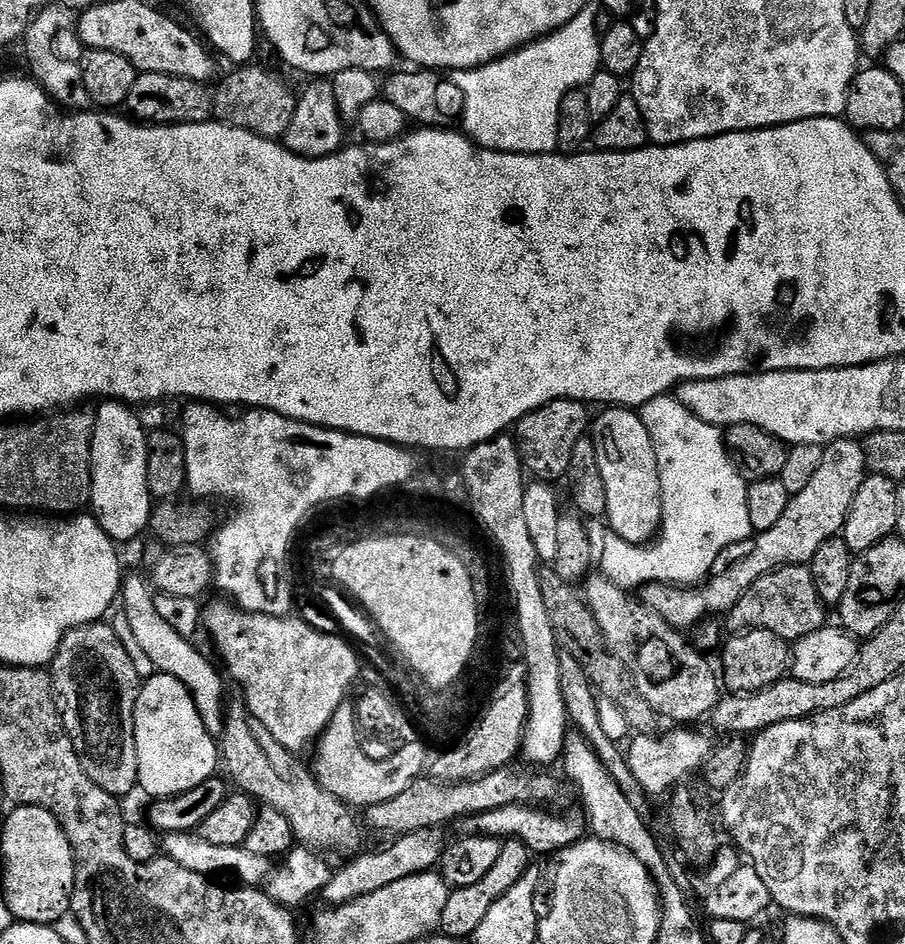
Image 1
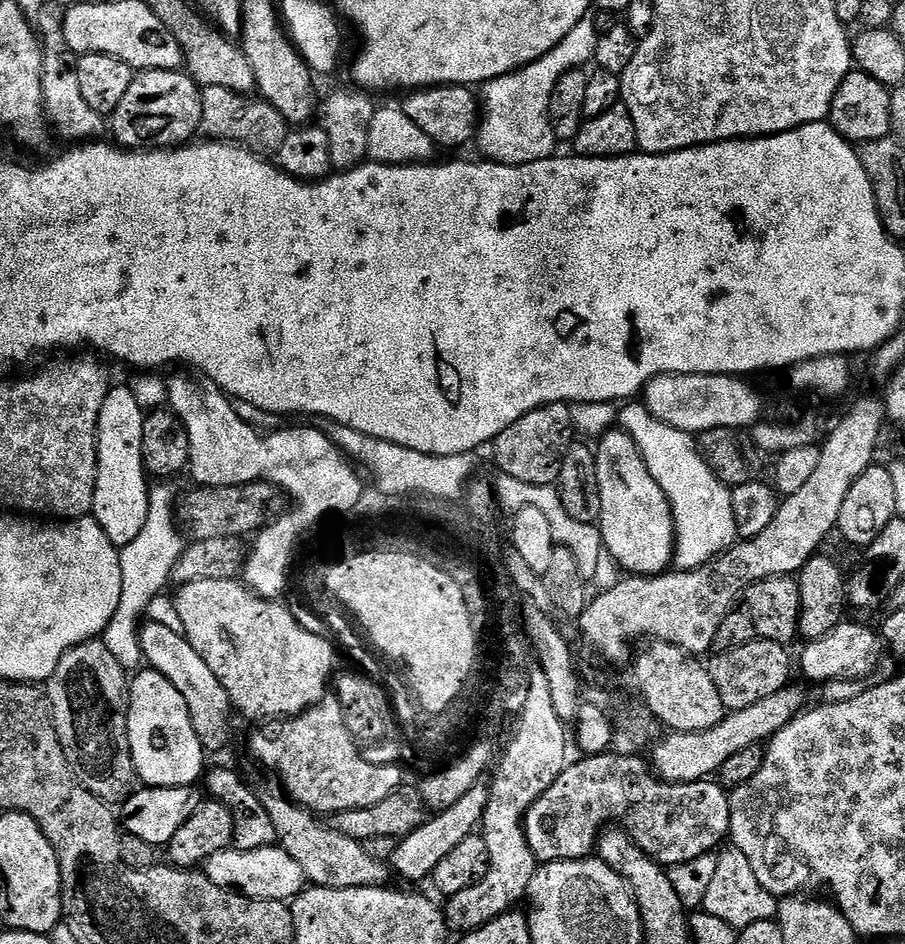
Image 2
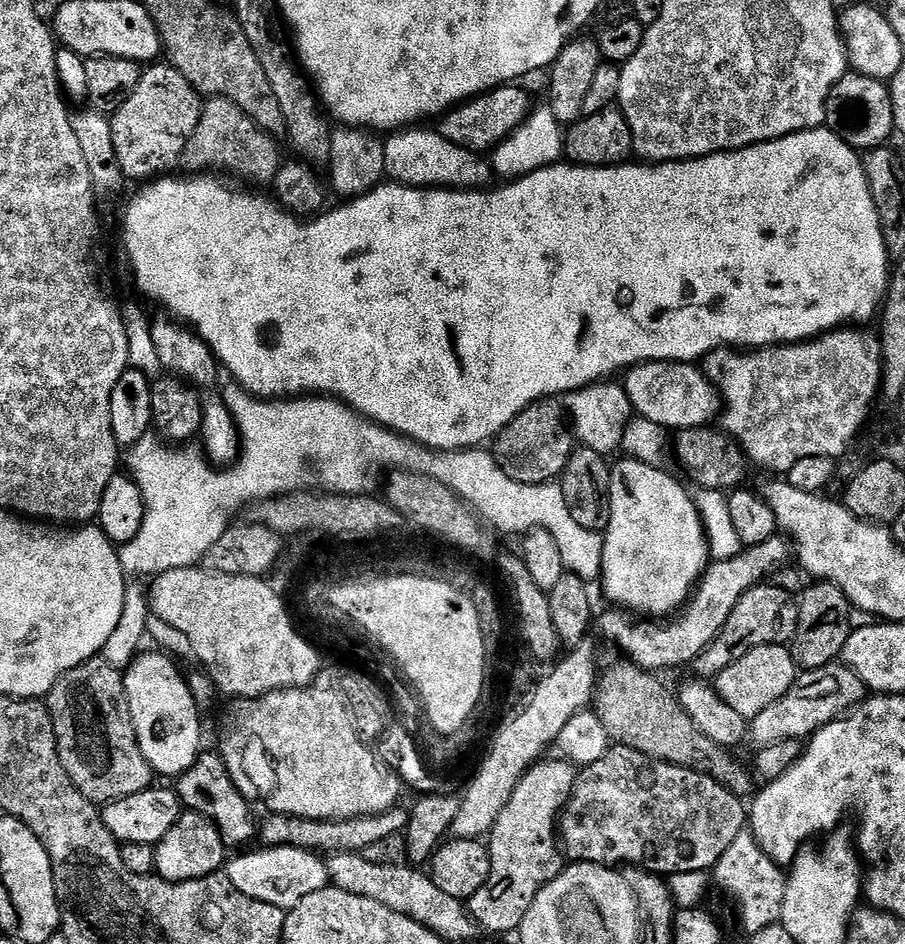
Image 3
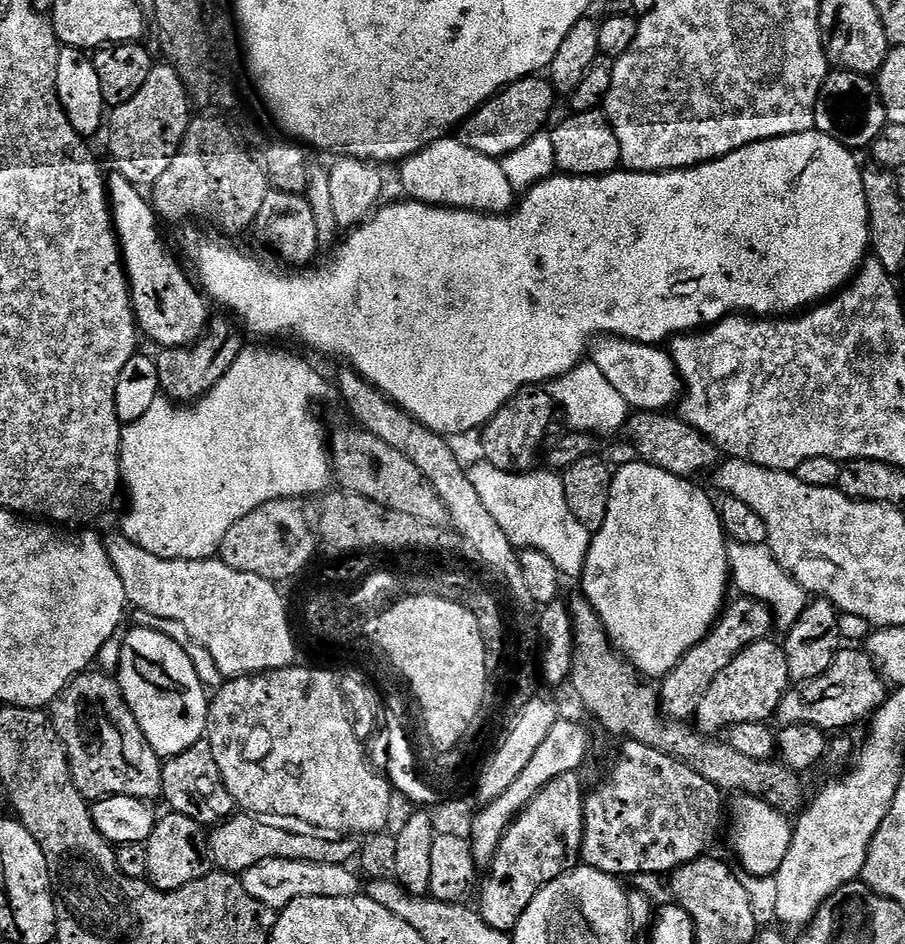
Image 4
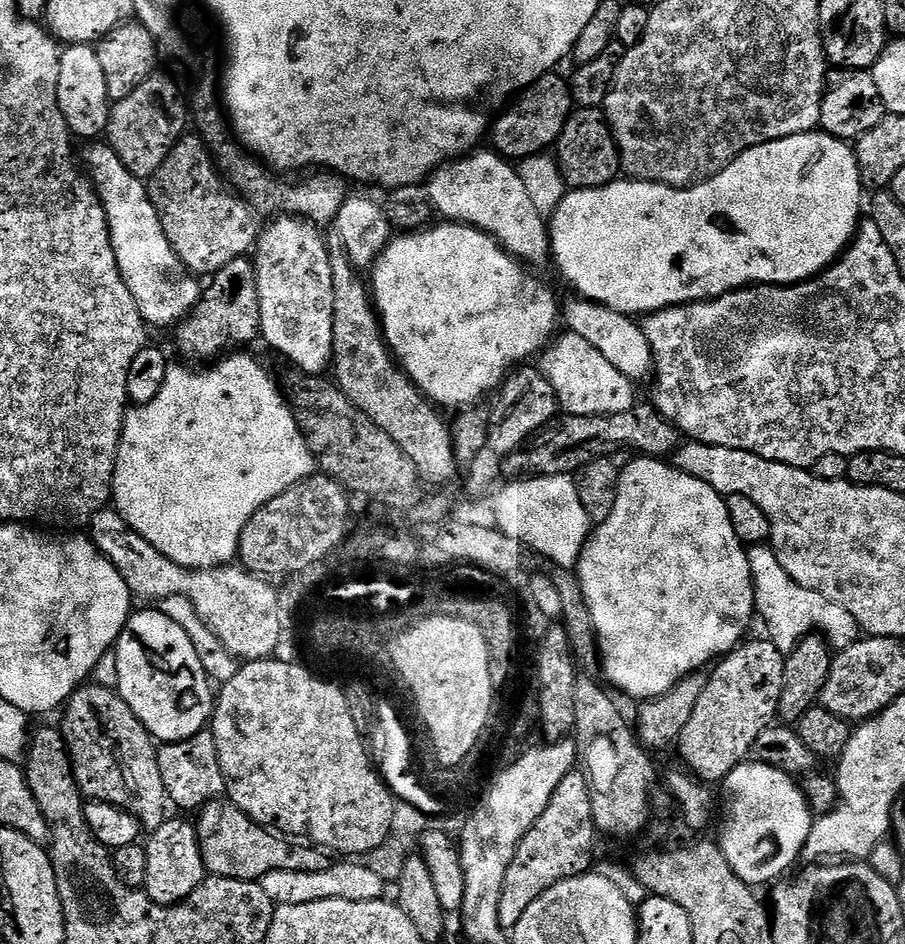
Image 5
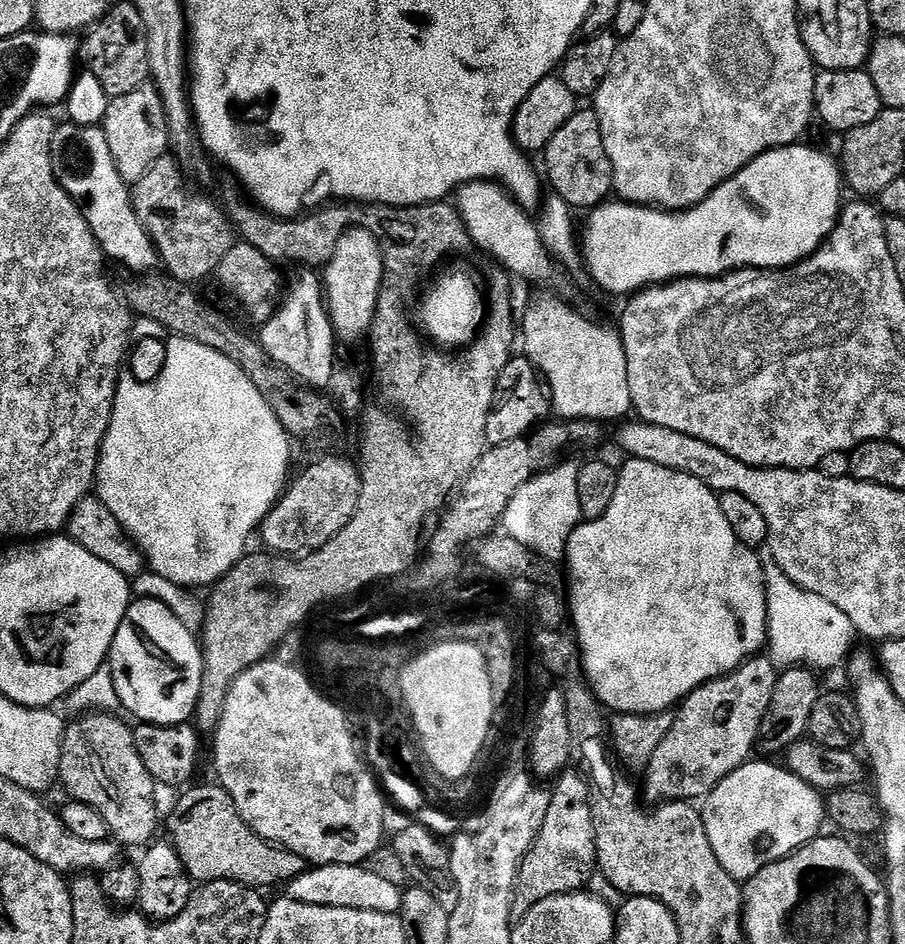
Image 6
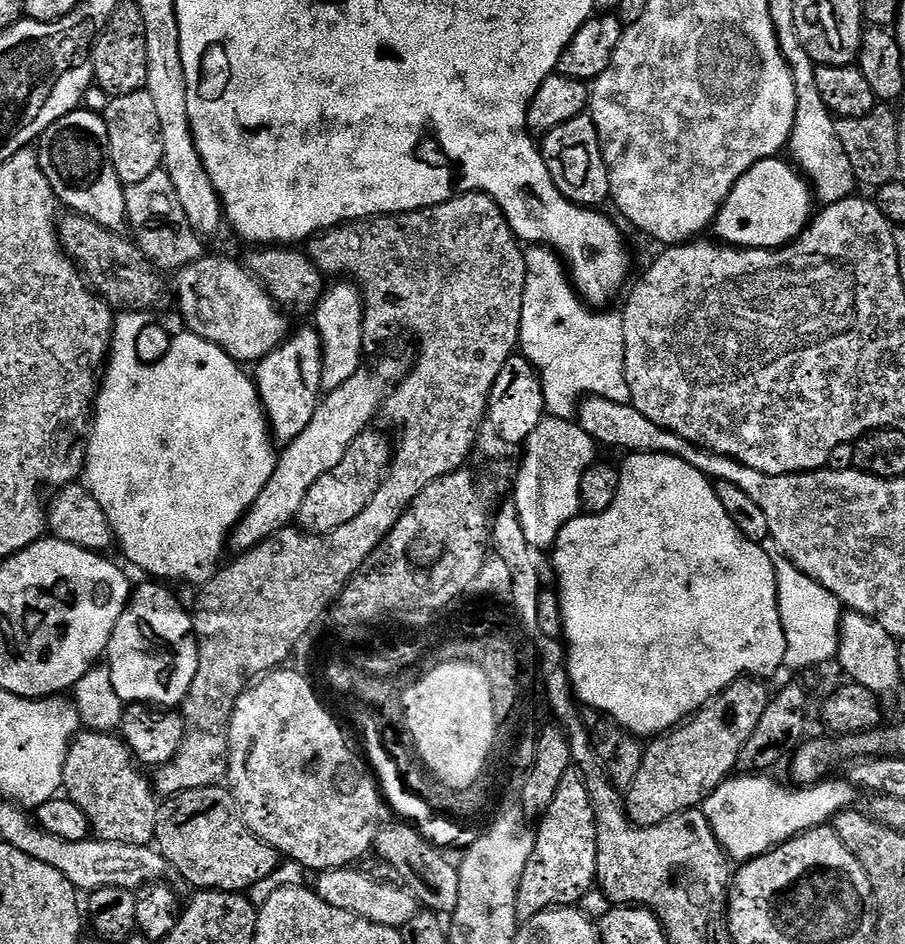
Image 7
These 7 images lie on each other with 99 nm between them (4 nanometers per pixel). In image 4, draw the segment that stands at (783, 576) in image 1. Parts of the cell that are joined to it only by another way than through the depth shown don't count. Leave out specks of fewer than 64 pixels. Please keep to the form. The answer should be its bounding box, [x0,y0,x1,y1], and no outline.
[659,598,774,721]

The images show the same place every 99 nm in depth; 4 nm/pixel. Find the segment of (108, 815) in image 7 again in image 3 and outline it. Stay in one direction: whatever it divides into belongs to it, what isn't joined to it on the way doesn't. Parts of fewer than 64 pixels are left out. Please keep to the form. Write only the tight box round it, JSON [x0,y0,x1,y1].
[46,658,154,806]

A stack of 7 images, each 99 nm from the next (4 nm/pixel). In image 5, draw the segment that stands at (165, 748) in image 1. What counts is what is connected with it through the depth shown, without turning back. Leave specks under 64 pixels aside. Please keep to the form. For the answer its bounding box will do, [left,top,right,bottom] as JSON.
[114,606,214,744]

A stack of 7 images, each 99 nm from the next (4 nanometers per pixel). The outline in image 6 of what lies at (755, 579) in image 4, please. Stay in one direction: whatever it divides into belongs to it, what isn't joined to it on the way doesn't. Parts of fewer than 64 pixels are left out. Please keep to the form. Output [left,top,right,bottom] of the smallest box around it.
[759,546,858,670]

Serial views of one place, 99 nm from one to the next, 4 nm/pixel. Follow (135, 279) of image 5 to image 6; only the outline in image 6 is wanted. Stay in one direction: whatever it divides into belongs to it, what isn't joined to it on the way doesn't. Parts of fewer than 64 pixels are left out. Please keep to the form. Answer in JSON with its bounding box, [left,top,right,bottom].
[52,123,158,274]

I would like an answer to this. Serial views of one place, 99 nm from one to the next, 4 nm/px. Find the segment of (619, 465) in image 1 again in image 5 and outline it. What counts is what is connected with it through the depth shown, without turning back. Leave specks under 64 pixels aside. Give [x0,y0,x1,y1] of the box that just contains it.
[578,458,756,702]

